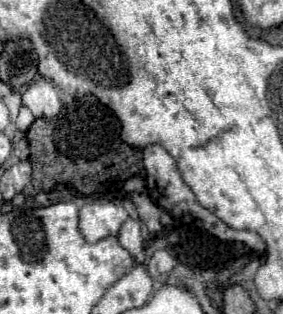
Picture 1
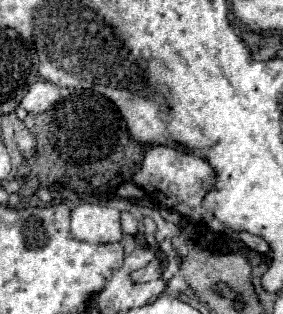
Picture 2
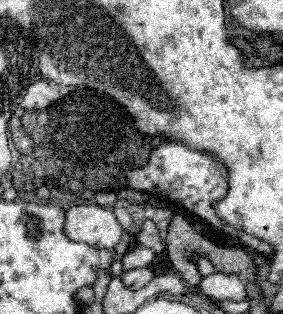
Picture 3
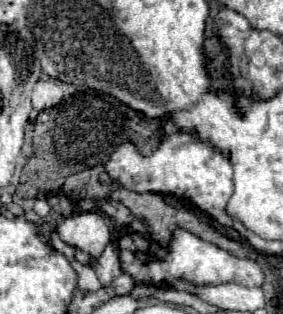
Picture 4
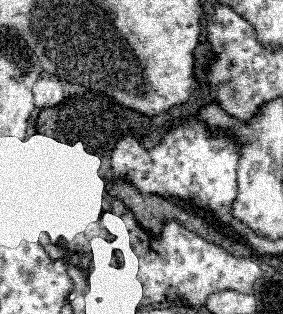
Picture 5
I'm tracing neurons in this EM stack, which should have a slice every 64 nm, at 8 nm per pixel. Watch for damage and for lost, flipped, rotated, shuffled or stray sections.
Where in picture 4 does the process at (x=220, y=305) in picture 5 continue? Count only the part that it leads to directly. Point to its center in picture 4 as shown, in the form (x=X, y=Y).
(x=230, y=297)

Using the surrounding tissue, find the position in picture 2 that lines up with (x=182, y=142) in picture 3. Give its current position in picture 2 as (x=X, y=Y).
(x=179, y=143)

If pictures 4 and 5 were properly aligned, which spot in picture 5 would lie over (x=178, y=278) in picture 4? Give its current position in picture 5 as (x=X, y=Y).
(x=180, y=281)

